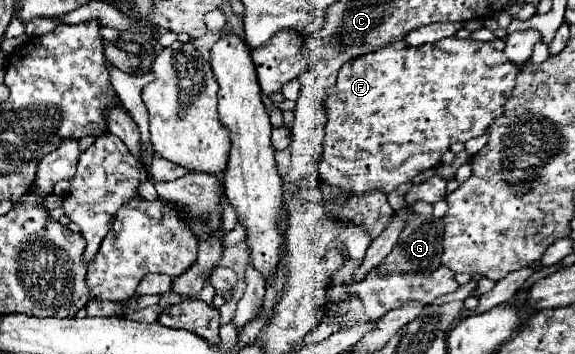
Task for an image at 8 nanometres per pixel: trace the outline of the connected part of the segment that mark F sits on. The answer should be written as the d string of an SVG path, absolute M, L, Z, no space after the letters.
M457 37L421 47L407 47L405 41L395 41L351 59L341 67L337 83L325 101L327 127L319 161L323 181L357 195L367 191L391 193L417 173L435 167L453 143L465 143L471 137L483 135L505 113L505 101L515 89L517 75L519 67L509 63L505 53L497 51L491 43Z

